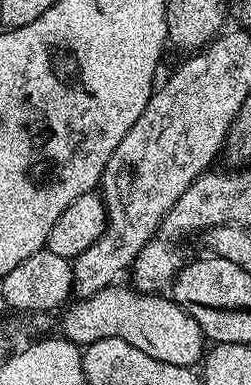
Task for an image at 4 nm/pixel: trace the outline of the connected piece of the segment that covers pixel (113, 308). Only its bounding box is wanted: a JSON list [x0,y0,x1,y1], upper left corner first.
[61,286,203,368]

